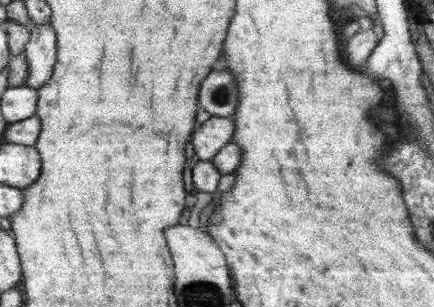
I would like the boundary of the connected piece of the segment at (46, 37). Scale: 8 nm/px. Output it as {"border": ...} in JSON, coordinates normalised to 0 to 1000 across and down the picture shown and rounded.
{"border":[[[120,72],[74,75],[71,101],[76,114],[58,169],[71,218],[62,274],[69,287],[92,293],[115,270],[134,212],[136,117]]]}

